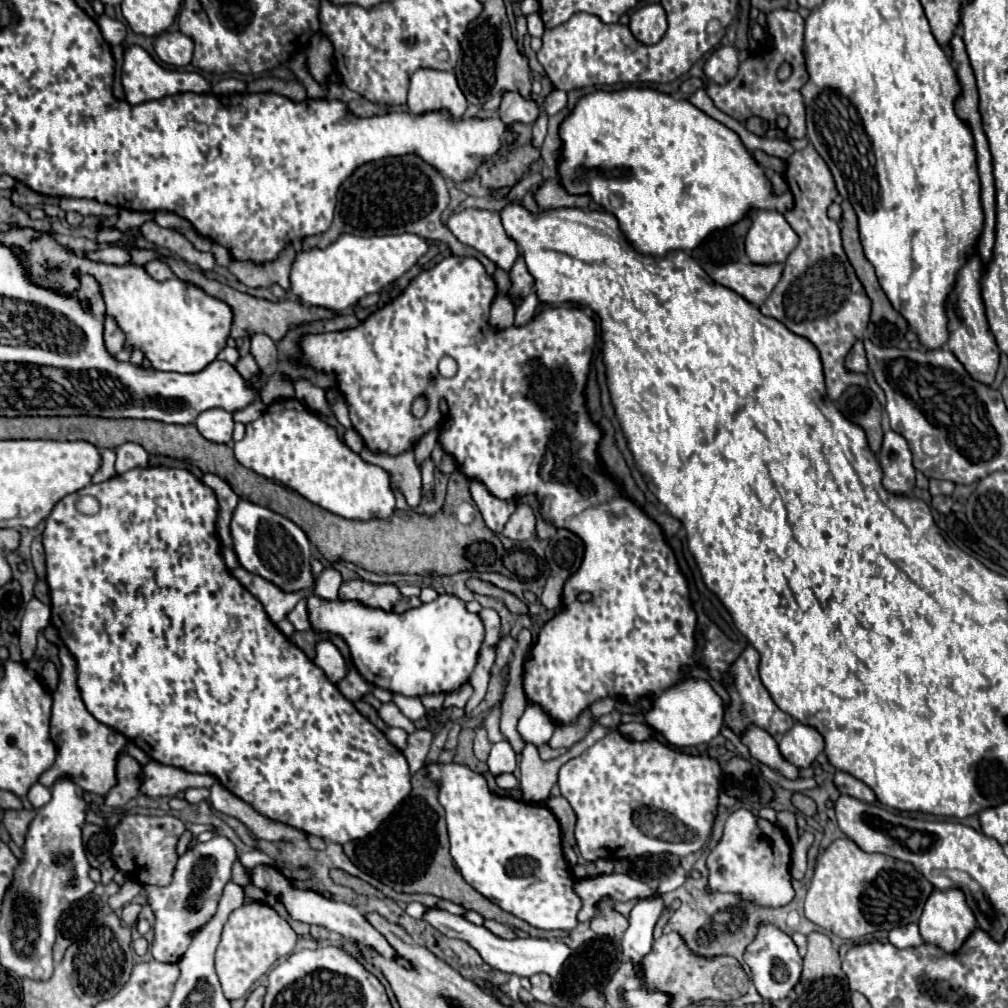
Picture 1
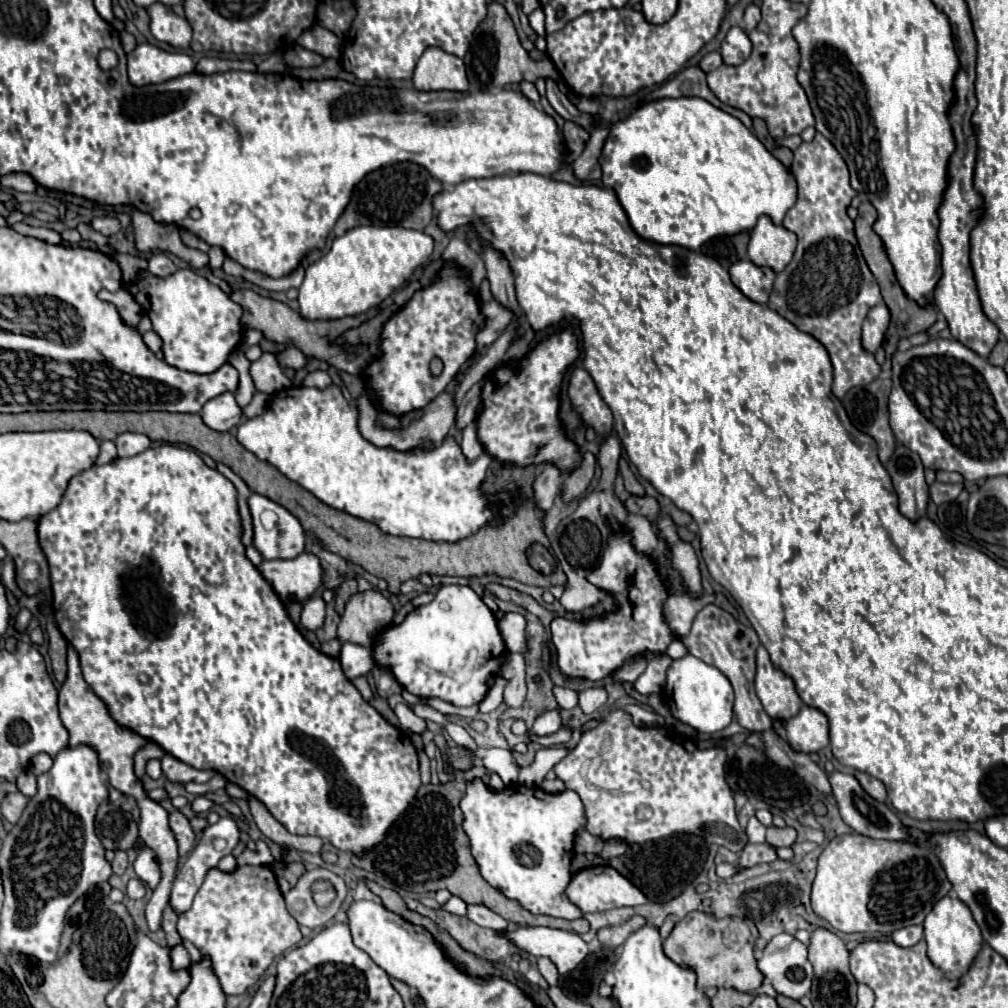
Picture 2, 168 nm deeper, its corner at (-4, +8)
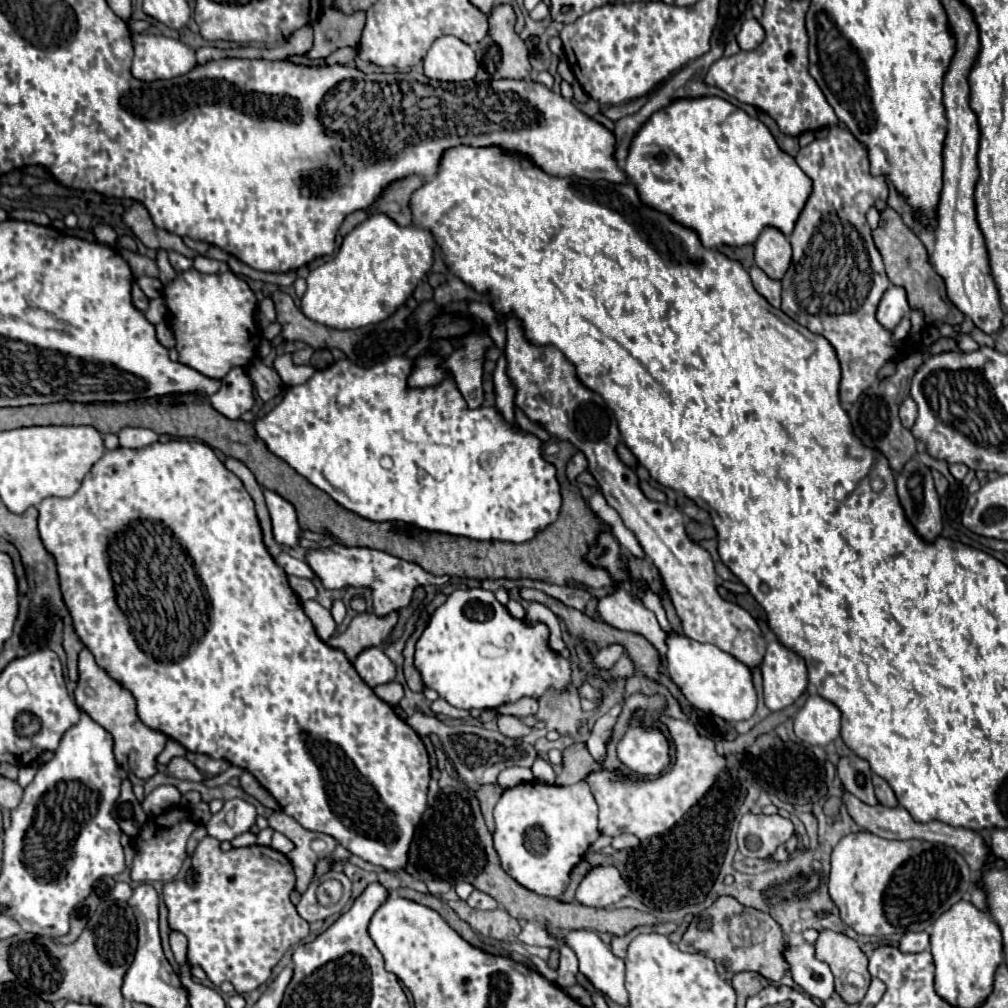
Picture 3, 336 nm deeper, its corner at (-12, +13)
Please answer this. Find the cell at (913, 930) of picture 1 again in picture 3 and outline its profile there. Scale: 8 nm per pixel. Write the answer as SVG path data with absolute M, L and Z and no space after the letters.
M920 931L920 933L906 933L900 941L900 951L902 953L920 953L920 951L926 951L930 941L928 941L928 933L926 931Z

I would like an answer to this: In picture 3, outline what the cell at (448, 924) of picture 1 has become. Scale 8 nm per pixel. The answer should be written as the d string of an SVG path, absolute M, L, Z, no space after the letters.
M552 931L554 937L564 939L580 961L580 973L584 973L592 985L610 997L614 1003L628 1007L628 991L624 987L624 961L616 957L610 947L594 931L572 931L568 935Z

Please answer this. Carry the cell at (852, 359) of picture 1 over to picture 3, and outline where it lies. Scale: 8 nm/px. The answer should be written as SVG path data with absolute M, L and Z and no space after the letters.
M890 285L878 305L878 321L886 327L886 329L894 329L900 319L904 317L904 313L910 311L910 305L908 305L908 299L906 299L906 291L904 287L898 287L898 285Z

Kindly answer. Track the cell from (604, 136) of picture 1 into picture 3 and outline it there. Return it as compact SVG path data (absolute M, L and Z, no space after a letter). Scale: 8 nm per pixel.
M720 97L678 99L656 111L634 137L624 171L646 205L694 229L708 249L718 245L754 245L768 225L788 237L812 191L810 177L796 165L794 157L776 145L768 127Z

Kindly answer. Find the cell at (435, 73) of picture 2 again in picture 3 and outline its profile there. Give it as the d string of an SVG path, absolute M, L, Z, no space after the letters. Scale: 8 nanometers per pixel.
M440 37L432 43L424 57L424 75L438 81L474 79L478 61L470 45L458 37Z

